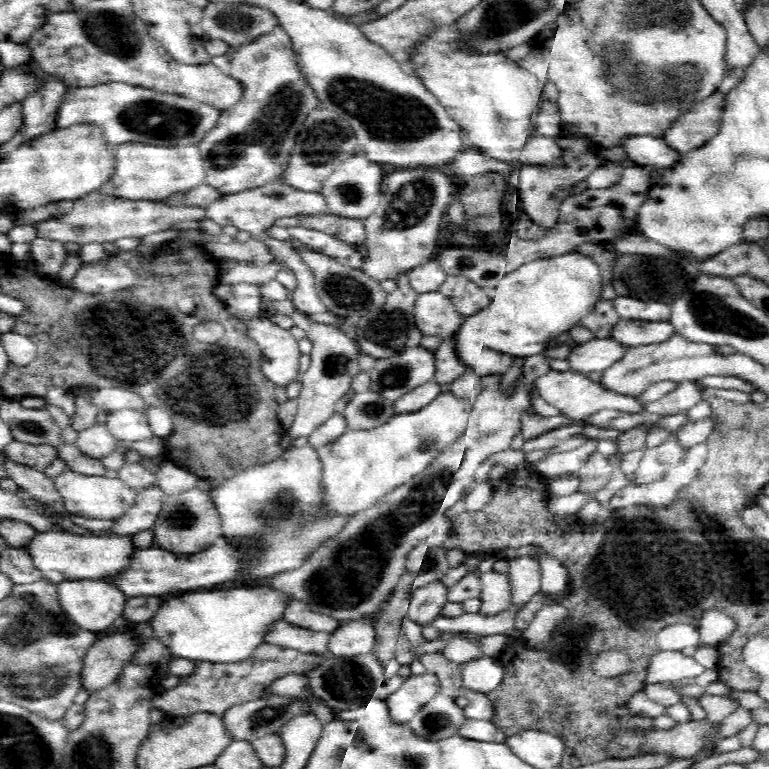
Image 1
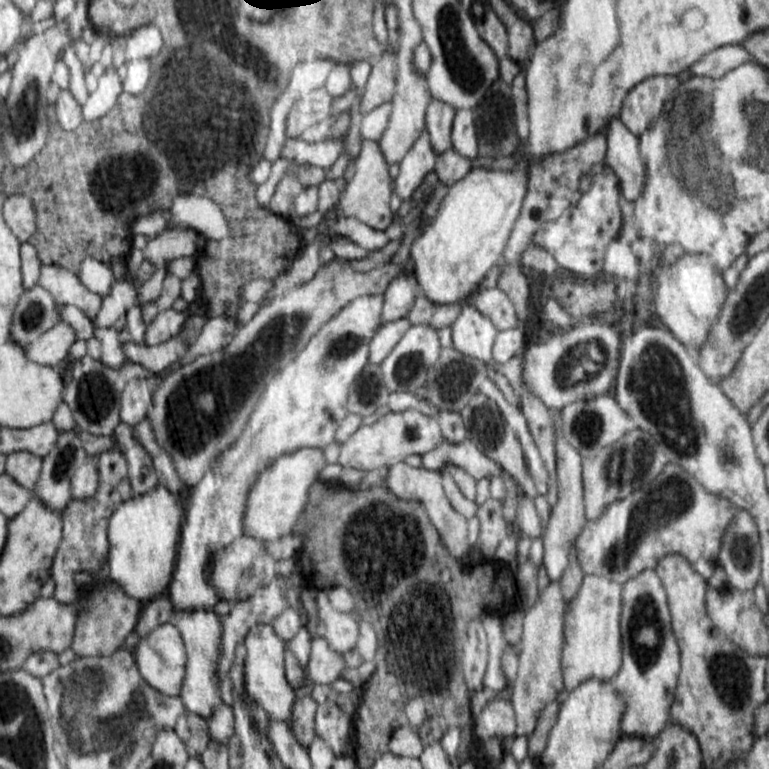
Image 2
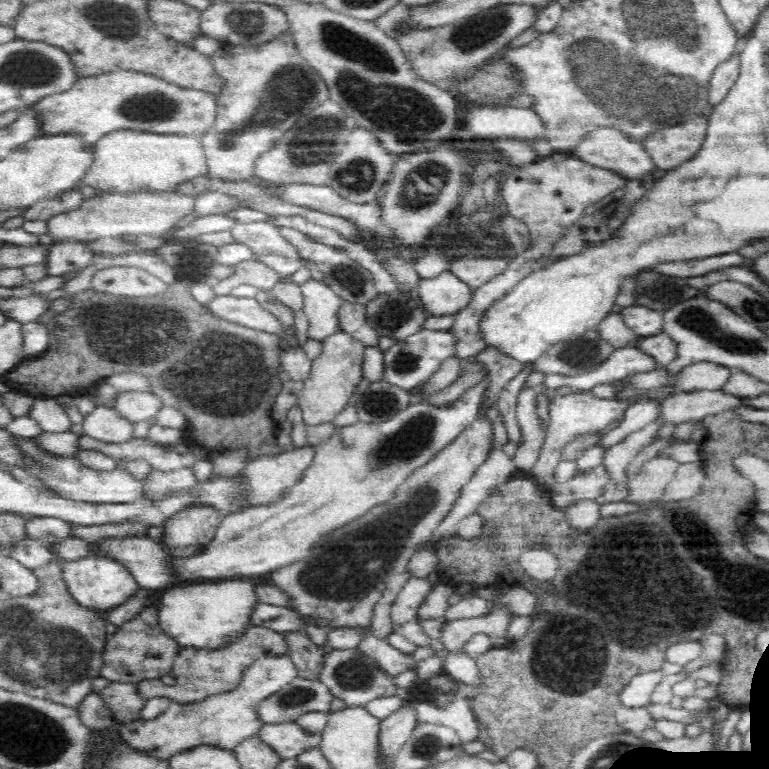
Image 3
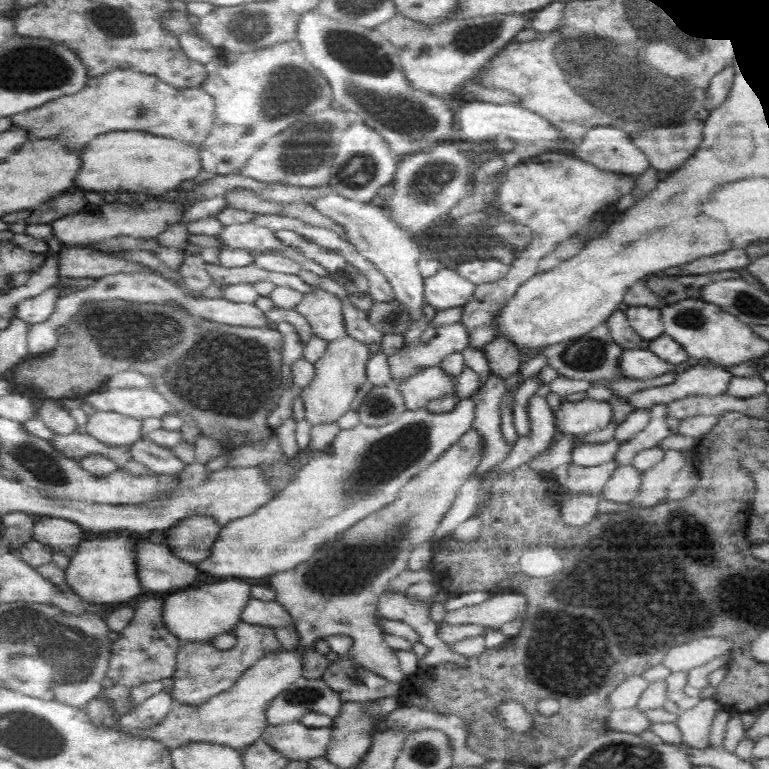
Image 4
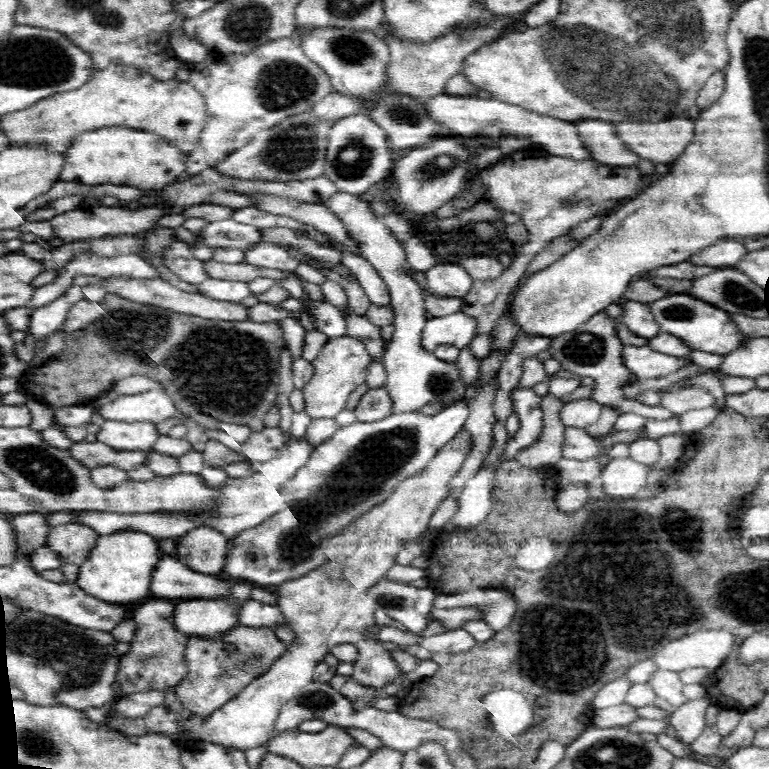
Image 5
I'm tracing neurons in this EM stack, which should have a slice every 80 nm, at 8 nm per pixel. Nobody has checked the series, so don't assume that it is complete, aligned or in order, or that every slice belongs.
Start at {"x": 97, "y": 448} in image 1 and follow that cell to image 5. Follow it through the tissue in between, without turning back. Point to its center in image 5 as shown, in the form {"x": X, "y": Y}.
{"x": 122, "y": 435}

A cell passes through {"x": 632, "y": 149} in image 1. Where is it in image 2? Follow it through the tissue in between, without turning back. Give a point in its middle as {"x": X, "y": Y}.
{"x": 621, "y": 156}

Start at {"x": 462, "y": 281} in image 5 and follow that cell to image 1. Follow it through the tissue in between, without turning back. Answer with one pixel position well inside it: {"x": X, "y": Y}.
{"x": 435, "y": 316}

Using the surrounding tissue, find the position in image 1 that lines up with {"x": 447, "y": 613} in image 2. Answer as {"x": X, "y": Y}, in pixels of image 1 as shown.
{"x": 157, "y": 318}

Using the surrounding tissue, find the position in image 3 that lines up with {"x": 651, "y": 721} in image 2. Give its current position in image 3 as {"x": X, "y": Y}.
{"x": 66, "y": 96}

